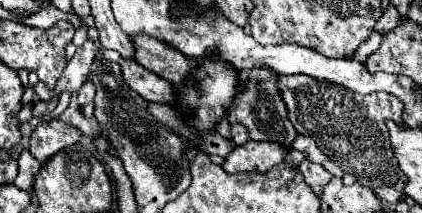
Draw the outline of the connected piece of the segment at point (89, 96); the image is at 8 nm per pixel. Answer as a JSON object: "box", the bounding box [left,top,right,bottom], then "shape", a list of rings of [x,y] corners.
{"box":[78,81,96,107],"shape":[[[86,81],[86,83],[82,85],[80,93],[78,93],[78,103],[80,103],[80,107],[84,107],[86,103],[90,103],[90,101],[94,99],[94,93],[96,93],[94,83],[92,83],[92,81]]]}

